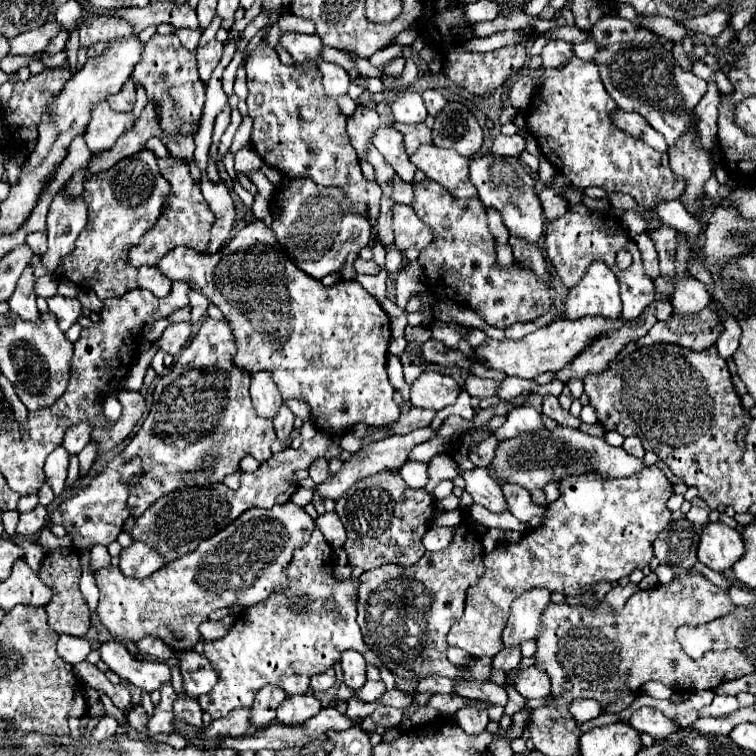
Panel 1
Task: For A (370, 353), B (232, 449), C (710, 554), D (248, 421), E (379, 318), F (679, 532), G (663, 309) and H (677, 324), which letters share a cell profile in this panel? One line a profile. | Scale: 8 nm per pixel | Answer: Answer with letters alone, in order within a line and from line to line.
A E
B D
C
F
G
H

